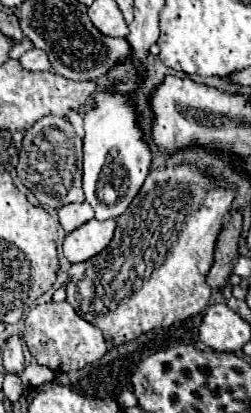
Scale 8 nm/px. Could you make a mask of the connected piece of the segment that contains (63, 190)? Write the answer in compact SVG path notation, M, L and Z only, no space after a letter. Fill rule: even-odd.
M43 116L37 120L23 138L19 150L17 176L35 194L41 206L61 208L71 202L83 202L83 142L73 126L59 116Z

